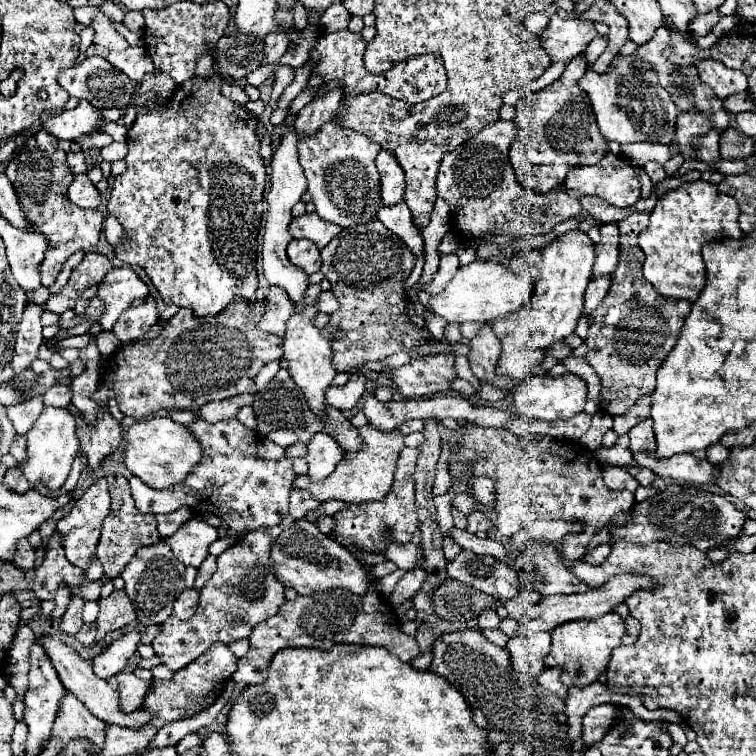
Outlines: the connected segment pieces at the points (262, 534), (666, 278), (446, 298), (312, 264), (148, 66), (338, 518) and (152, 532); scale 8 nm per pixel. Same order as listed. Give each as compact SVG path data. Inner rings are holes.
M287 516L281 524L259 528L253 532L247 532L239 542L229 546L219 558L217 558L217 570L215 574L205 582L205 586L199 592L199 608L193 614L191 620L177 620L175 616L169 616L163 624L159 634L153 640L153 650L161 658L161 664L165 664L169 670L179 670L199 658L207 652L207 648L215 642L233 642L239 638L249 638L251 628L269 616L277 612L277 608L285 602L283 586L275 580L271 572L269 562L269 546L279 536L281 530L289 528L293 524L293 518ZM227 566L243 566L241 574L231 574Z
M705 180L683 182L677 190L667 192L655 204L649 228L639 234L639 248L645 252L645 280L651 282L665 298L695 302L705 286L705 264L701 260L701 248L725 238L741 240L743 232L737 218L739 206L735 198L719 194L717 186Z
M475 260L467 266L461 266L445 290L437 296L431 296L429 304L433 314L445 318L447 322L491 322L503 314L517 310L533 294L533 282L527 276L513 274L507 266L493 260Z
M291 240L287 246L287 256L295 266L301 266L307 274L313 274L321 268L319 250L309 240Z
M143 46L127 48L123 52L109 52L107 62L111 66L115 66L117 70L125 72L135 82L141 82L145 72L153 72L155 70L155 66L151 62L151 56L147 54L147 50L143 50Z
M404 447L397 458L397 470L395 480L385 498L379 502L359 502L349 504L347 508L333 514L335 528L331 532L331 538L341 544L347 550L363 550L363 552L383 552L387 544L391 542L411 542L413 532L419 526L419 518L415 512L415 494L413 494L413 472L415 472L415 460L417 460L417 448Z
M109 474L107 484L109 484L109 492L111 492L111 510L103 522L103 532L101 532L101 538L97 544L97 558L101 560L105 574L111 578L117 578L123 572L123 566L127 566L127 562L135 556L135 552L141 546L151 546L151 544L159 542L161 538L157 534L155 516L139 514L139 510L135 510L127 478L123 478L119 474ZM141 528L143 528L143 532L139 532Z

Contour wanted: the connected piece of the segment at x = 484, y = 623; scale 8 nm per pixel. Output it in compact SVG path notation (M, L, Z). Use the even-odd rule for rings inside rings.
M483 610L483 614L479 614L477 618L479 628L497 628L499 626L499 616L495 610Z

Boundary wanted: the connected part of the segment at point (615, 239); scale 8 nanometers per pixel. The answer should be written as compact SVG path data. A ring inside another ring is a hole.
M601 224L601 242L595 244L593 278L613 274L619 264L619 230L617 224Z

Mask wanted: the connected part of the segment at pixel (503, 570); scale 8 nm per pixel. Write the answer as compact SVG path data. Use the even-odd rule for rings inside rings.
M461 550L449 560L447 574L475 590L497 596L499 600L509 600L517 594L517 572L491 556L477 556Z

